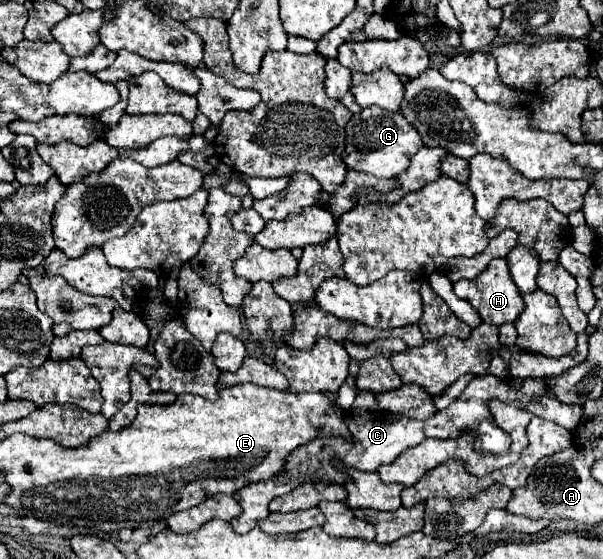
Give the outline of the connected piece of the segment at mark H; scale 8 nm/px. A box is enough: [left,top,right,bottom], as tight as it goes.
[453,258,525,326]

